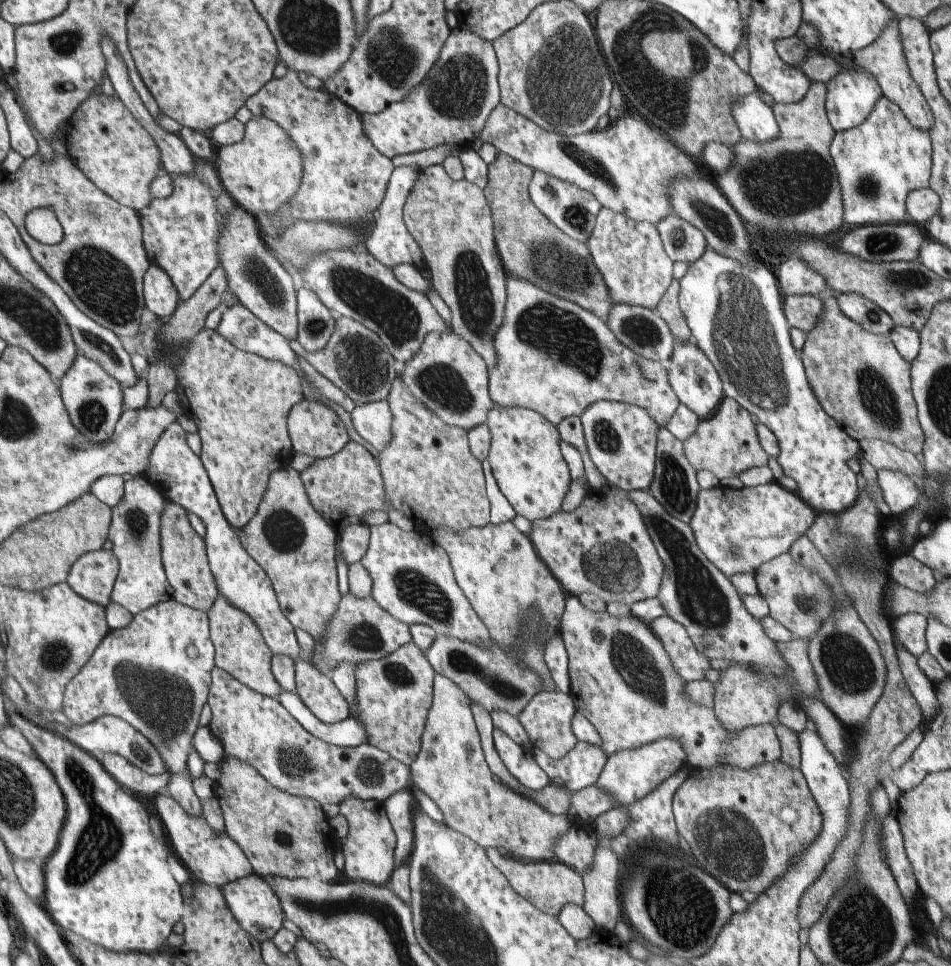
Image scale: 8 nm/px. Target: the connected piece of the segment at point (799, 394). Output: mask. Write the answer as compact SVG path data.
M705 248L703 254L689 264L678 283L677 300L690 330L691 341L715 368L721 380L723 397L733 398L756 422L775 435L779 446L775 460L783 476L789 476L797 484L797 496L815 513L838 514L849 508L855 502L857 489L856 474L847 466L847 462L859 458L858 441L847 436L815 400L807 384L802 360L795 354L795 348L789 340L790 326L783 314L774 274L757 260L737 262Z

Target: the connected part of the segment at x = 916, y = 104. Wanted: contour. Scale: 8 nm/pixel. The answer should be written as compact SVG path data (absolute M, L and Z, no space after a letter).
M896 16L881 30L881 34L877 36L870 45L865 46L865 50L859 52L859 58L854 58L855 64L866 71L869 71L877 80L879 88L881 88L882 96L890 100L899 110L901 114L907 118L907 122L917 128L917 130L925 130L929 132L929 128L933 126L933 114L927 104L925 98L919 88L915 86L915 81L909 76L907 70L907 62L905 62L905 54L901 48L901 40L899 40L899 30L897 30L898 17Z

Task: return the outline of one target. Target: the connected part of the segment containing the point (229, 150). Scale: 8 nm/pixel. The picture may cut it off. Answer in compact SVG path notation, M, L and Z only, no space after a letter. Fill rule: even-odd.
M252 116L244 124L244 133L237 144L217 150L217 176L223 192L247 214L273 214L295 194L301 180L301 158L293 140L267 117Z

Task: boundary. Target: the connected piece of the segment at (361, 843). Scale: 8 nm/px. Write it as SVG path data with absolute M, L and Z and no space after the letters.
M343 798L337 805L339 814L345 818L348 830L345 841L341 841L343 874L351 881L367 881L373 885L386 886L394 869L394 832L383 810L383 801Z

